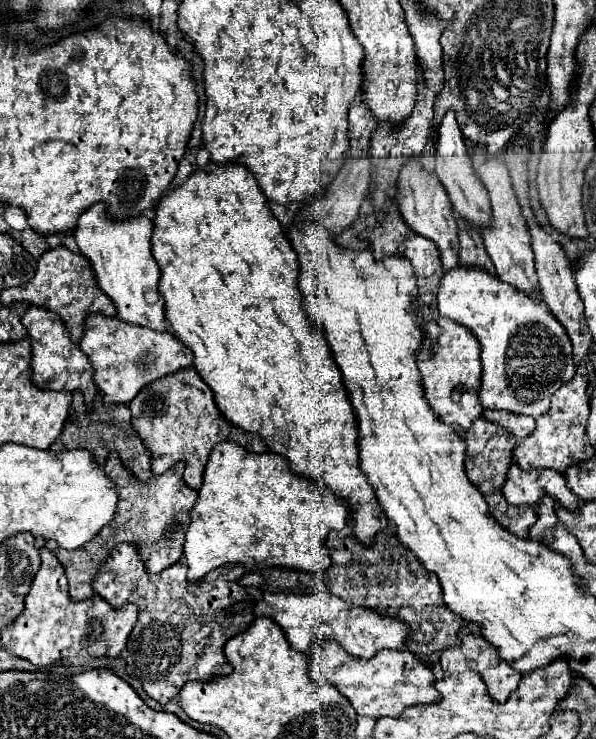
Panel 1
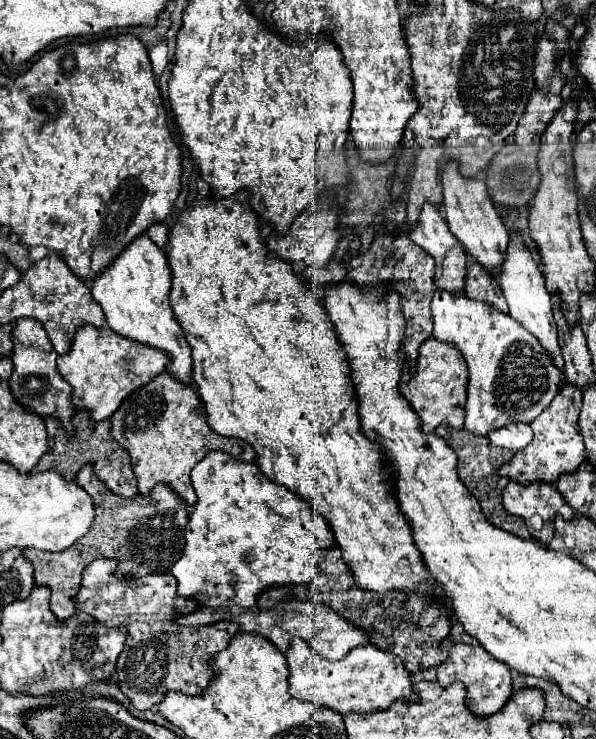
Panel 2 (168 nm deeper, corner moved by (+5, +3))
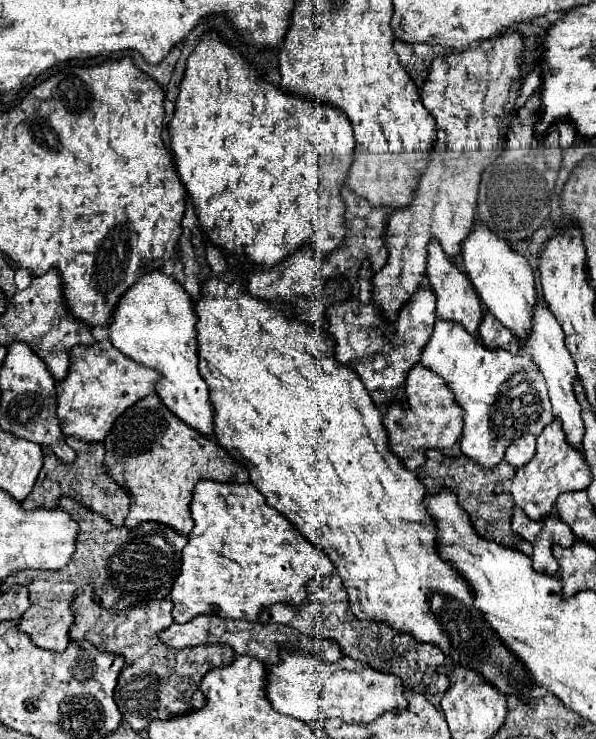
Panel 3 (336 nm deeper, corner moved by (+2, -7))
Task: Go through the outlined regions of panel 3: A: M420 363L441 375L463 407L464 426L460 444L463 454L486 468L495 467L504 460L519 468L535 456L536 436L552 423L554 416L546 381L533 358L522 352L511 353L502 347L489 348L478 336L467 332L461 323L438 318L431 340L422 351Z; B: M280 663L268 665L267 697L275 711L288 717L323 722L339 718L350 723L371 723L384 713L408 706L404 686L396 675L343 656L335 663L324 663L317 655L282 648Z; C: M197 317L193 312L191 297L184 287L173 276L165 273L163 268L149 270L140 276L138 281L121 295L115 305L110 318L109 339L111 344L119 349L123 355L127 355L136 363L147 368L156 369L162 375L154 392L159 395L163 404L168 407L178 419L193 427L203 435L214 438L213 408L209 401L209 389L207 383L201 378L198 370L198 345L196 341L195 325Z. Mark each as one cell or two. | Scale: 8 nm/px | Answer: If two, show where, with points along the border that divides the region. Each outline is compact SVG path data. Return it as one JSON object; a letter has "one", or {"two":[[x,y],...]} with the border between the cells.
{"A":{"two":[[535,436],[527,433],[517,438],[504,451],[504,459]]},"B":"one","C":"one"}

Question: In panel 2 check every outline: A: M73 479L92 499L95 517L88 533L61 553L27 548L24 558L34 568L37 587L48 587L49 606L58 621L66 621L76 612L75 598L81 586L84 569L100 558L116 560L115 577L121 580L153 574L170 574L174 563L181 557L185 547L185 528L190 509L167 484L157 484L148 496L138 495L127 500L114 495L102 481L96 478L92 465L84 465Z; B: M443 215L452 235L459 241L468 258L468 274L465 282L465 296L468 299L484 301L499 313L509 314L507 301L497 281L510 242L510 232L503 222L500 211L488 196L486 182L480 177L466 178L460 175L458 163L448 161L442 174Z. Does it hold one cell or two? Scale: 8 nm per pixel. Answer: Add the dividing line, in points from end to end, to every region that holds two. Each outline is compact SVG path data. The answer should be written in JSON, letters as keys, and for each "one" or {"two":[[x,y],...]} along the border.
{"A":"one","B":{"two":[[470,261],[477,262],[496,278]]}}

